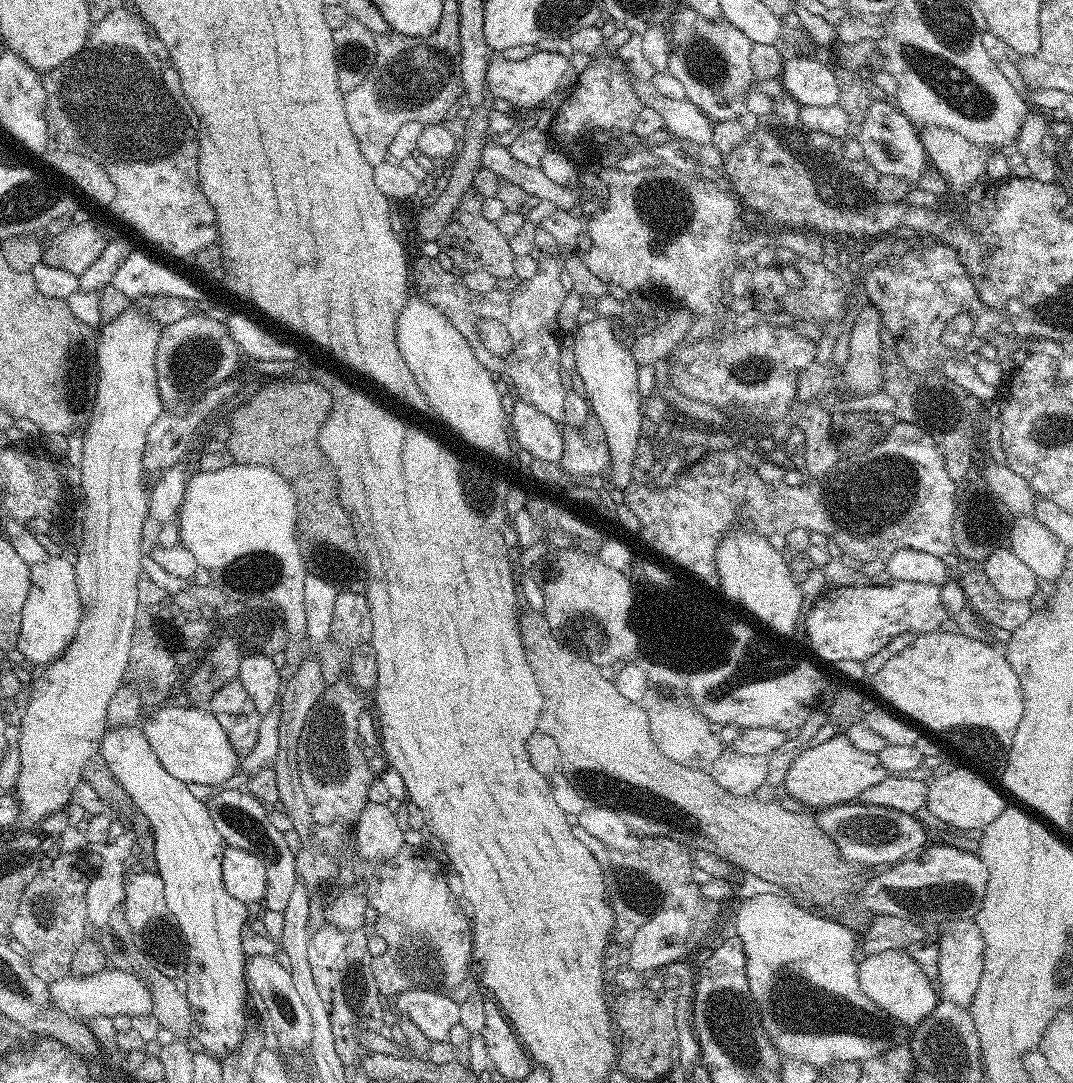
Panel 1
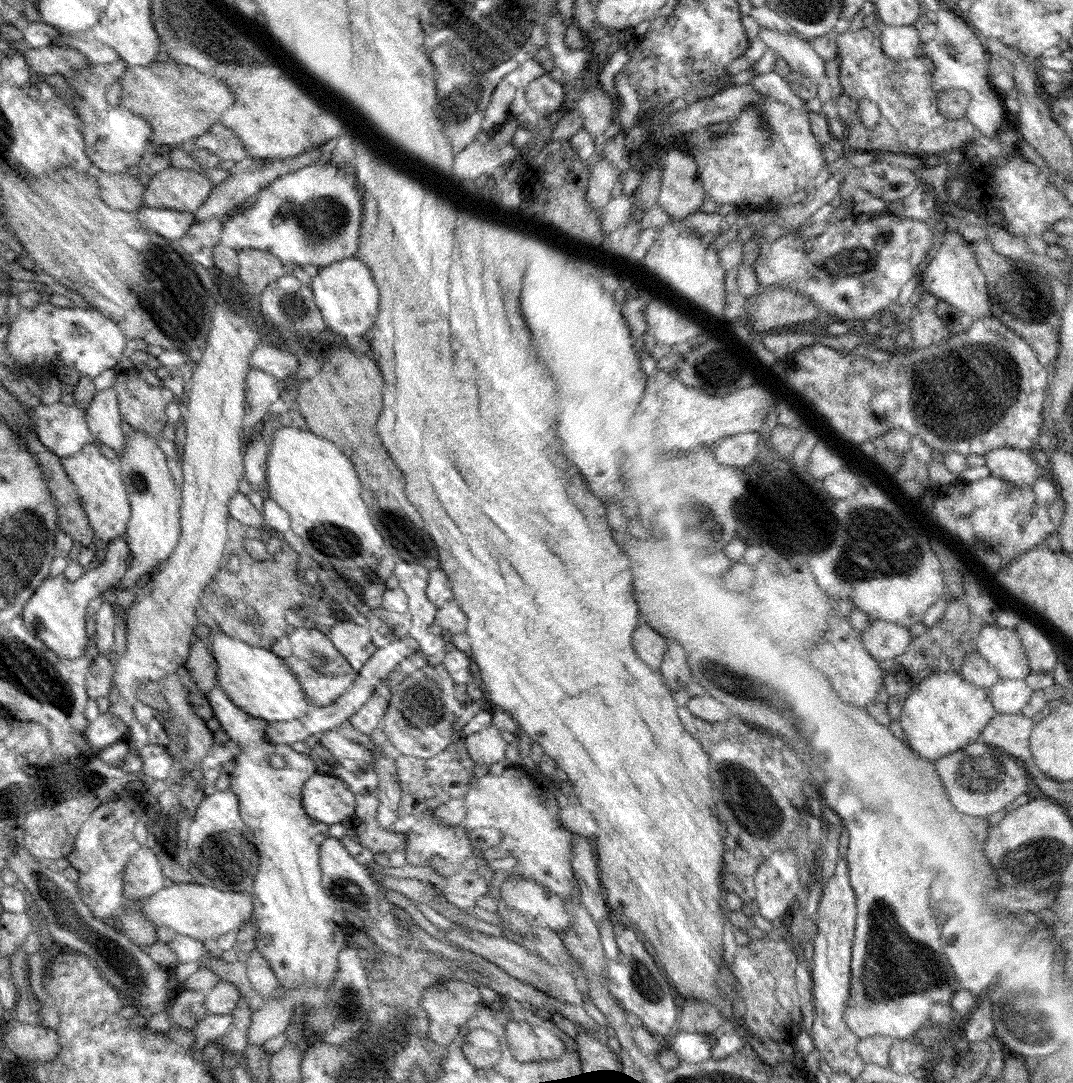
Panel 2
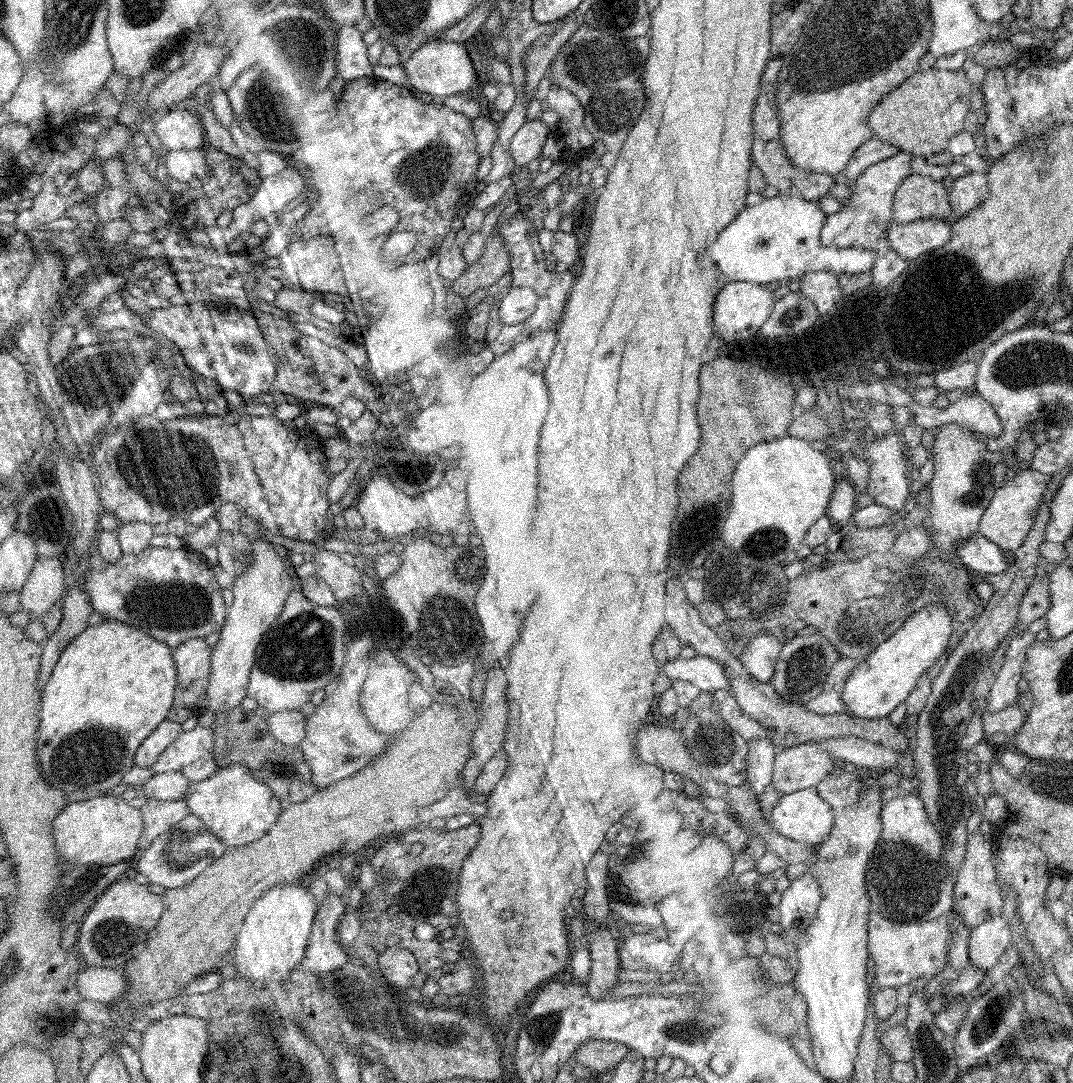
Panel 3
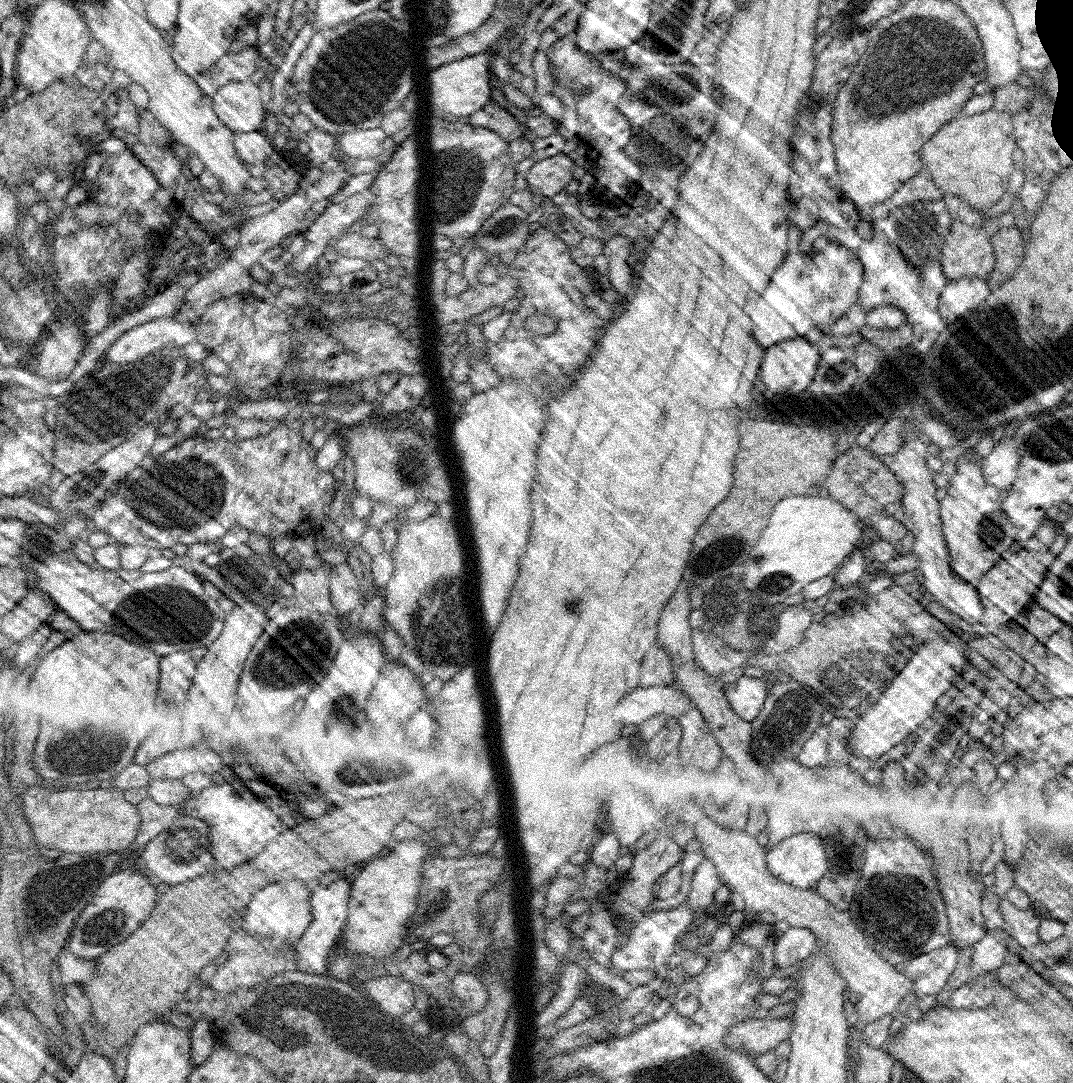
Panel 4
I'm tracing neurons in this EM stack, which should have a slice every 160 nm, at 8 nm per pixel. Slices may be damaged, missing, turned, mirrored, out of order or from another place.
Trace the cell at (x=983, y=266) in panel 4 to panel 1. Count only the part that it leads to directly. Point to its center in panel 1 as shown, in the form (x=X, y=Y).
(x=78, y=249)

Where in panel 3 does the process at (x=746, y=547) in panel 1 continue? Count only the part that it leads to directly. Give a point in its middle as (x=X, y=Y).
(x=258, y=600)

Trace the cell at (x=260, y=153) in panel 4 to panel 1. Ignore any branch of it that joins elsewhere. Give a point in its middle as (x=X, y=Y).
(x=830, y=121)

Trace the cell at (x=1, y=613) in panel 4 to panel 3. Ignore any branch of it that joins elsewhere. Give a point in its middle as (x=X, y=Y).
(x=14, y=561)

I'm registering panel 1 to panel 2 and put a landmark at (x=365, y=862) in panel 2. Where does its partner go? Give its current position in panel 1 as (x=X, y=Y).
(x=279, y=946)

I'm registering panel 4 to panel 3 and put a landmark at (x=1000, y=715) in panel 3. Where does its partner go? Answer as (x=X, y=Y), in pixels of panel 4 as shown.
(x=974, y=781)

